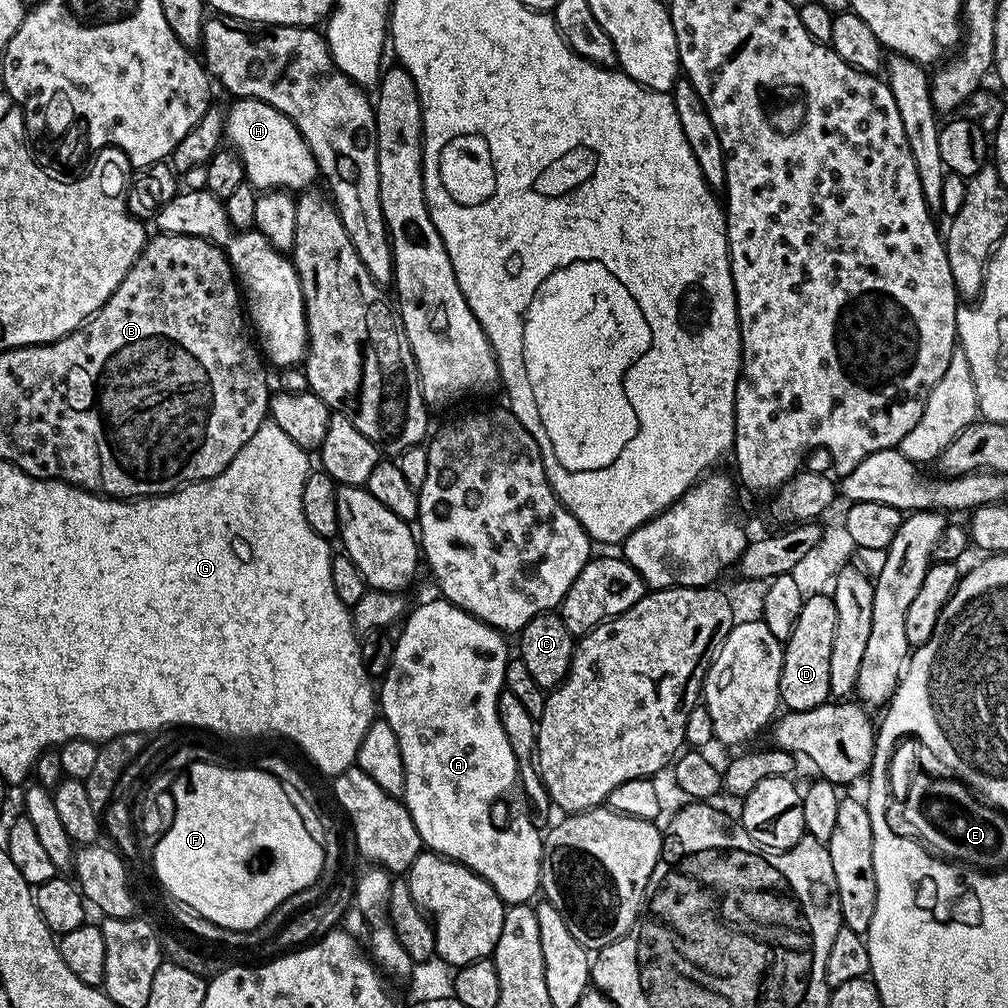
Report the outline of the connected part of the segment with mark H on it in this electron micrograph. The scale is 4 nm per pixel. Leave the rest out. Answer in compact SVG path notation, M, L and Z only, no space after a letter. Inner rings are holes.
M236 98L231 101L232 109L229 107L224 121L224 130L227 143L234 149L237 156L244 163L244 174L247 183L257 190L287 190L293 194L299 194L311 189L315 180L318 180L316 171L316 159L310 150L310 146L302 138L298 126L282 110L274 110L261 100L250 100L247 98Z

